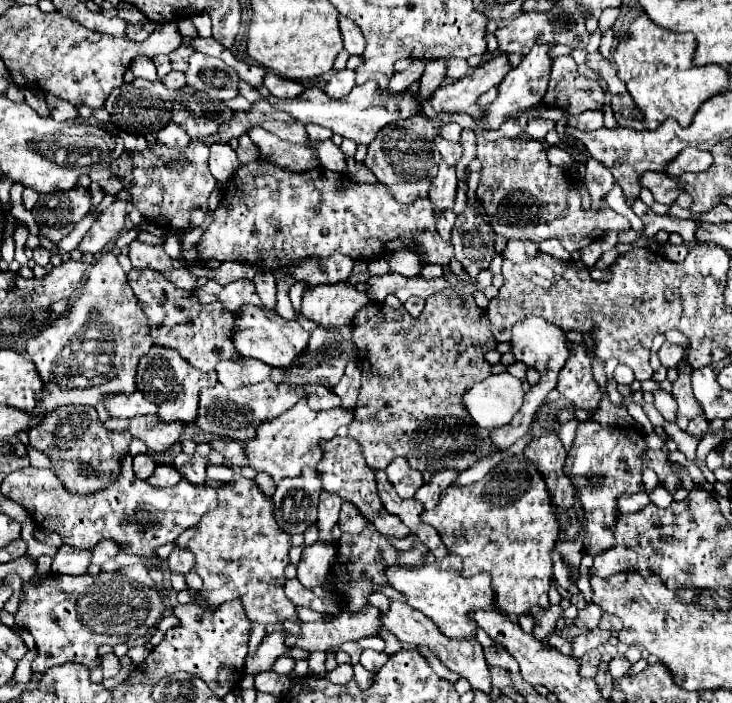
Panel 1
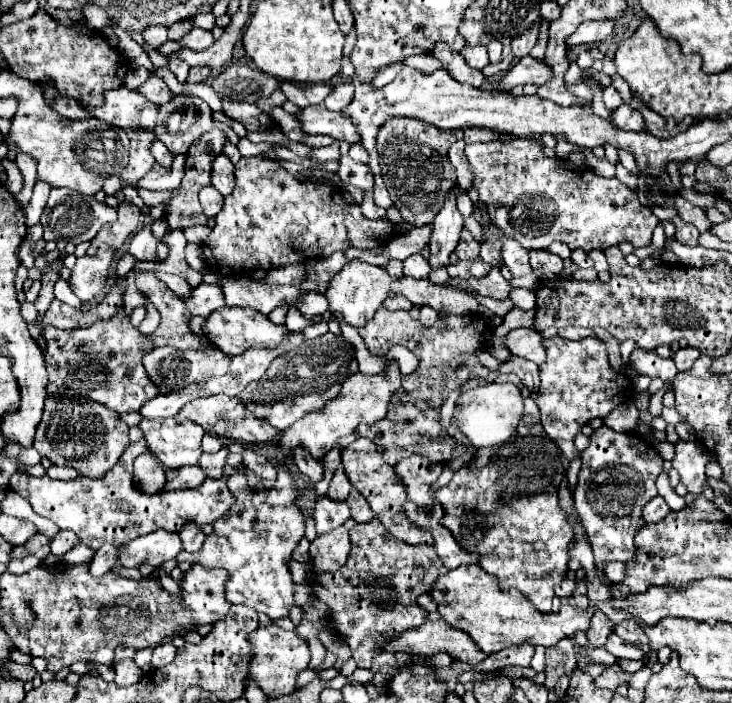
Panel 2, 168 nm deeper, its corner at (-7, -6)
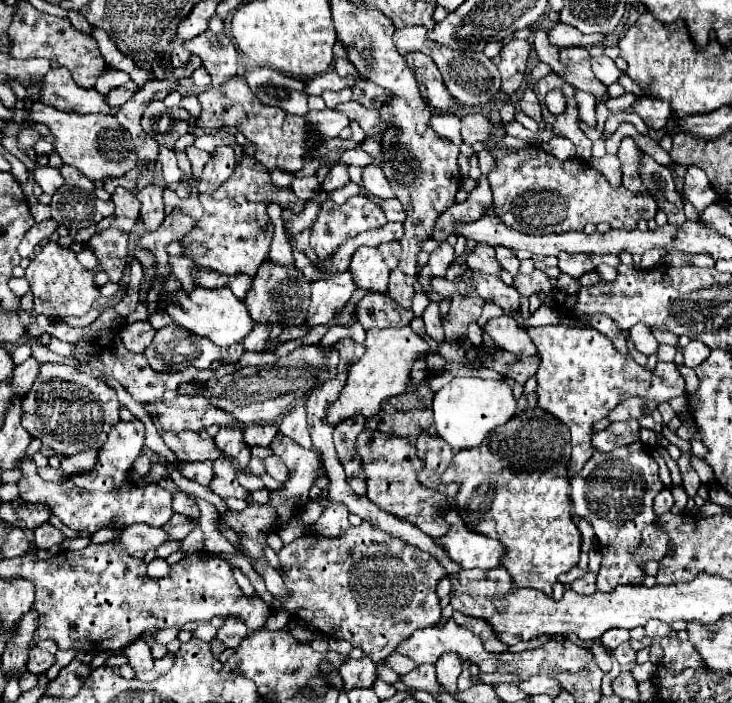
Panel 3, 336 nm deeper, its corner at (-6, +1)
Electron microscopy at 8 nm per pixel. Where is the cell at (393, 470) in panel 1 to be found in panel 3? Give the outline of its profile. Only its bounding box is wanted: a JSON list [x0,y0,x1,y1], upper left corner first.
[415,431,453,491]

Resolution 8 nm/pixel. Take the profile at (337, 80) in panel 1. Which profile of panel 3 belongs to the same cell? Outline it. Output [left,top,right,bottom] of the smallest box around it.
[323,89,351,109]

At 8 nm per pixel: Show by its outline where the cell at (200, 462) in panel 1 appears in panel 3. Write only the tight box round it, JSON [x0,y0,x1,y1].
[215,427,265,491]

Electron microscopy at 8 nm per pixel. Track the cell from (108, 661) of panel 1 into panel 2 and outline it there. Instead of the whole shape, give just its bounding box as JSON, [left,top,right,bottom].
[114,660,142,686]

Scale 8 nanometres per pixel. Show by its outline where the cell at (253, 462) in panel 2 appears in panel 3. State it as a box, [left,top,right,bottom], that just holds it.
[265,455,287,483]

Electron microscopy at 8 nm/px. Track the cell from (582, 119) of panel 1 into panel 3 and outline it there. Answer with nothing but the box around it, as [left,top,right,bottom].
[633,97,673,131]

